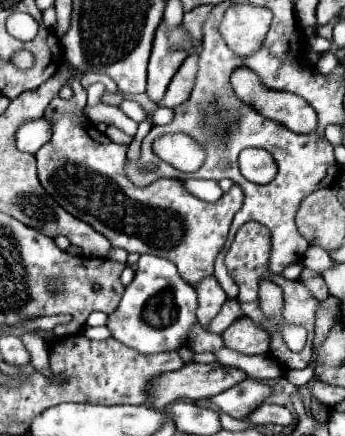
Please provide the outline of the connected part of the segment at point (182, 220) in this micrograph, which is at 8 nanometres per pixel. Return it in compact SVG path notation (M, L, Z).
M68 65L68 69L72 71L74 77L66 85L74 91L74 97L68 101L52 99L46 113L56 113L54 115L54 135L36 153L38 179L40 179L42 187L46 189L46 193L52 195L56 199L56 203L60 207L64 207L70 215L78 217L80 221L92 225L98 233L102 233L112 243L112 247L126 249L128 253L140 253L140 255L150 253L156 257L164 257L178 267L180 277L184 277L184 281L188 281L188 283L198 283L202 279L212 277L216 255L222 251L226 237L228 237L230 223L240 209L240 201L242 201L240 187L234 185L218 201L208 203L208 201L200 201L198 197L186 193L182 183L174 181L174 179L158 179L146 187L134 185L126 175L128 145L118 145L118 143L110 141L102 131L92 133L94 125L90 125L90 133L88 133L88 119L84 119L84 115L82 115L82 107L86 105L86 91L80 85L82 73L74 71L70 65Z

